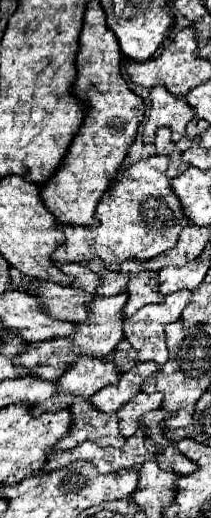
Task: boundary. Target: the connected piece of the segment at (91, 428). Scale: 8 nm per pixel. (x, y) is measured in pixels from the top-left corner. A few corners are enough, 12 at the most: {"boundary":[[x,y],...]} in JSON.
{"boundary":[[73,399],[69,435],[55,449],[81,441],[119,448],[117,415],[101,413],[85,399]]}

